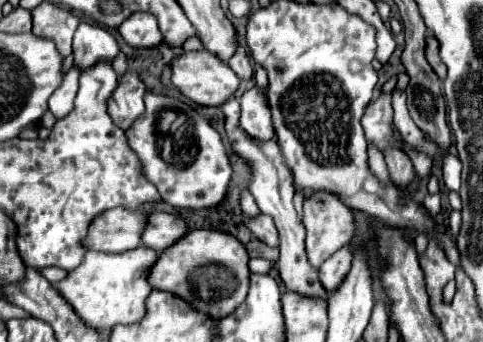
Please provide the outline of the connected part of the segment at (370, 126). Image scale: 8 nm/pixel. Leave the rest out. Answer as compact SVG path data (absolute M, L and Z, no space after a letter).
M379 95L375 101L367 105L367 111L361 119L367 141L373 141L379 149L385 149L389 143L397 145L391 135L391 123L393 123L391 95Z

